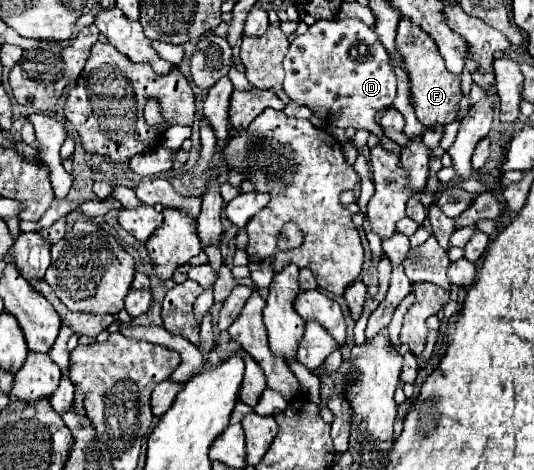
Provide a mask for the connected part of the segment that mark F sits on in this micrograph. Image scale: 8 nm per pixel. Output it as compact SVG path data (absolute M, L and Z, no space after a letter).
M403 16L399 22L399 30L397 30L397 50L401 52L405 60L405 68L413 84L417 120L427 128L433 128L435 124L453 122L457 118L459 102L463 98L461 78L453 76L445 68L445 62L441 60L441 54L437 52L437 44L433 44L433 38L421 28L417 28L417 24L413 24L407 16Z

